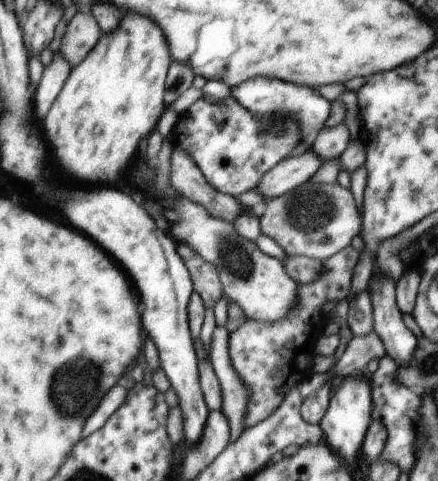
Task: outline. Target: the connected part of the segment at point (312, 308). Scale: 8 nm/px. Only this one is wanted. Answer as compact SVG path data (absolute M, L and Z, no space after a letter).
M345 247L333 256L321 260L323 270L315 280L296 284L295 303L292 311L282 319L271 322L259 322L246 318L240 327L227 334L227 352L230 365L238 371L240 381L245 385L249 396L244 416L244 427L252 427L260 420L266 419L281 403L284 397L306 377L312 376L312 371L304 369L304 357L314 353L314 339L323 335L325 323L310 323L324 321L322 305L338 302L349 295L352 272L355 263L360 259L360 248Z

